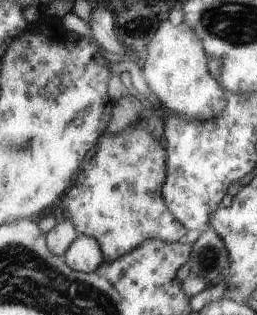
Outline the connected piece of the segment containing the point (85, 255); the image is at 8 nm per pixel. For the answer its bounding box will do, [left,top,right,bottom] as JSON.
[62,235,106,273]

